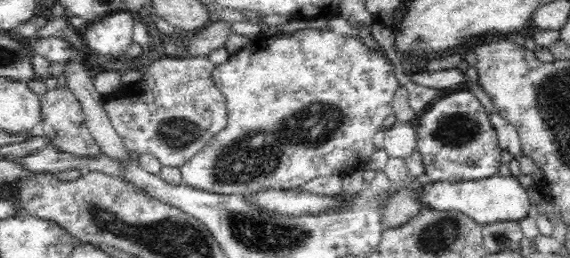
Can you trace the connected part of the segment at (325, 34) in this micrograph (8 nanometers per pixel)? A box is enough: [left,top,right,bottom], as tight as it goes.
[180,28,400,195]

